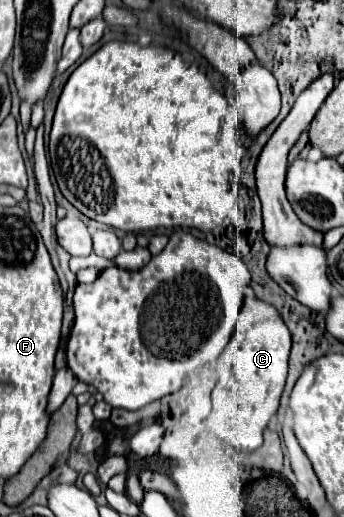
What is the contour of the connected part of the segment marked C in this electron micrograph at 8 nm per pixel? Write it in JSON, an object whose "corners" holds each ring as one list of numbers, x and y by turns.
{"corners":[[246,298,236,332,216,362,218,382,212,390,212,412,208,416,210,430,236,450,252,452,262,444,262,432,278,410,286,382,290,344,290,330,278,310,270,302]]}

